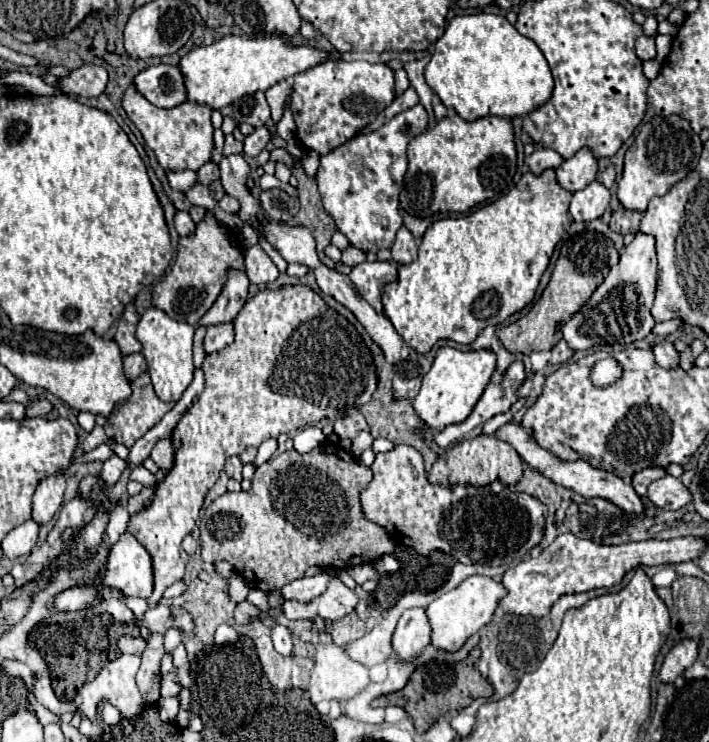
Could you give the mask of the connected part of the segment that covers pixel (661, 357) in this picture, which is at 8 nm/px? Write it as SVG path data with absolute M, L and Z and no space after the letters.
M661 340L653 346L653 354L655 354L655 360L661 368L669 370L669 368L677 368L679 366L679 352L675 350L673 342L671 340Z

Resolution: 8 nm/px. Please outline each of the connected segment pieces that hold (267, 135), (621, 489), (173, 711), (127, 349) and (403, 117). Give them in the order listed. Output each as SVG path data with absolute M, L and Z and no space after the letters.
M267 126L255 128L255 132L249 134L243 142L243 154L257 156L261 150L265 150L265 146L271 138L273 138L273 132Z
M509 422L509 424L501 426L501 428L495 432L495 436L497 436L499 440L509 442L525 462L529 462L533 468L537 468L545 478L553 480L555 484L561 484L561 486L565 486L565 488L571 488L571 490L579 492L579 494L585 496L585 498L605 498L605 500L617 504L623 512L637 514L637 516L643 514L645 506L643 506L641 498L635 494L633 486L631 486L627 480L623 480L623 478L619 478L619 476L615 476L615 474L611 474L611 472L605 472L605 470L601 470L601 468L593 468L593 466L591 466L589 462L585 462L585 460L575 460L575 462L563 462L563 460L559 460L559 458L553 456L551 452L539 448L539 446L535 444L535 440L531 438L531 430L525 430L525 428L519 426L517 422Z
M175 697L161 698L159 700L159 714L163 722L173 723L179 712L179 702Z
M129 304L129 306L125 308L123 316L119 318L119 322L117 322L117 326L115 326L115 334L113 334L113 340L115 340L117 346L121 348L123 356L141 352L141 342L135 338L137 322L139 322L139 316L137 316L137 310L135 310L135 304Z
M421 104L399 112L393 116L387 124L383 124L379 130L371 134L355 136L353 140L347 140L333 152L321 156L319 172L317 172L317 184L319 192L325 204L327 214L333 216L335 226L339 232L343 232L351 246L363 250L363 252L379 252L381 248L391 248L397 230L403 226L403 220L399 216L399 190L403 184L403 176L407 172L407 144L411 138L419 136L427 128L427 112Z

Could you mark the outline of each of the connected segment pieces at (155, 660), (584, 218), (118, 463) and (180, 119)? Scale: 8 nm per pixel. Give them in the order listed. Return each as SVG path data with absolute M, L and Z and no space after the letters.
M155 634L147 648L143 650L143 662L141 662L141 668L137 672L137 686L139 686L139 692L141 696L145 696L153 684L153 678L161 666L161 658L163 658L165 650L163 650L163 638L159 634Z
M595 180L587 188L573 194L571 216L575 222L591 222L601 218L607 206L609 206L609 190Z
M113 456L113 458L105 460L103 470L101 470L101 478L107 482L107 488L111 488L121 478L121 474L125 470L127 470L127 462L121 460L119 456Z
M129 86L123 96L123 108L129 120L139 128L147 146L155 152L159 164L165 170L197 170L197 180L203 184L205 166L217 166L211 162L213 152L213 126L211 126L211 108L205 104L179 104L177 108L157 108L147 98L143 98L135 86Z

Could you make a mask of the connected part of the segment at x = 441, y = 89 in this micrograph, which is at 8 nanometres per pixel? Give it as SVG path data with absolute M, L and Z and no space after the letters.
M467 14L449 22L445 34L435 42L435 52L425 68L425 80L463 120L483 116L525 116L545 104L553 92L549 64L537 44L521 36L505 16Z

